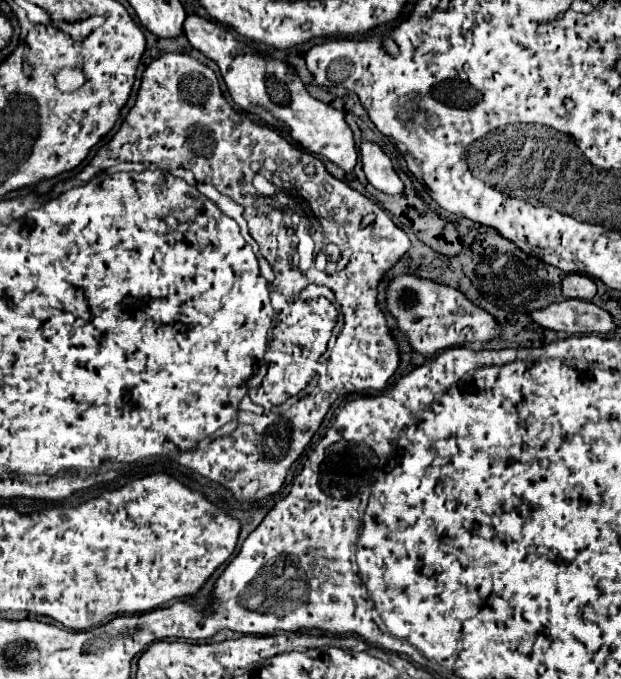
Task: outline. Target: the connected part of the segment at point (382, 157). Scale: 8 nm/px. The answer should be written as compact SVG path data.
M362 142L360 158L362 158L364 174L376 190L380 190L388 196L404 196L404 184L402 184L400 176L396 174L392 160L380 150L378 144Z

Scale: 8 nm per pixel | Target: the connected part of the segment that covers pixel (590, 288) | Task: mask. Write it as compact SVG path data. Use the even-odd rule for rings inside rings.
M568 274L562 280L562 294L564 294L564 298L592 300L596 296L596 284L592 278L588 278L584 274Z

